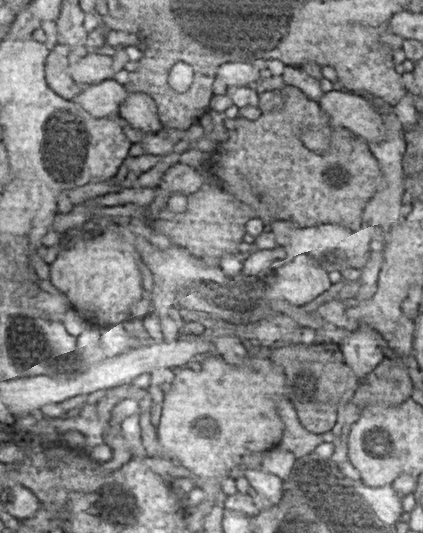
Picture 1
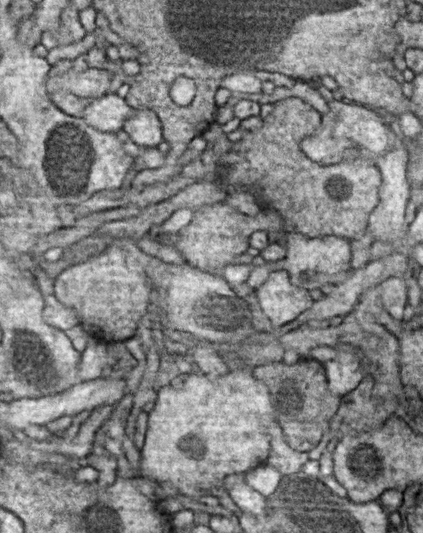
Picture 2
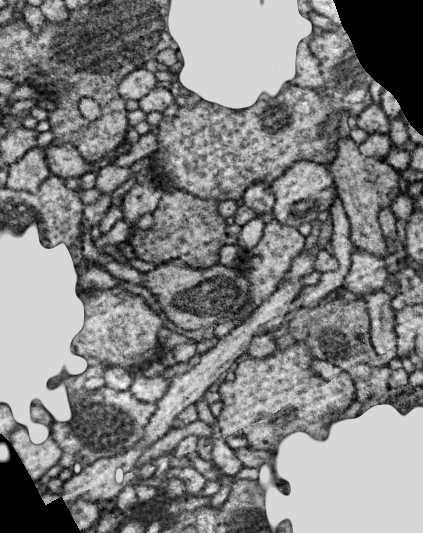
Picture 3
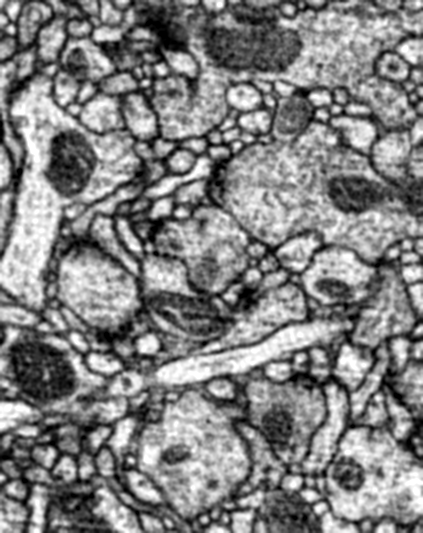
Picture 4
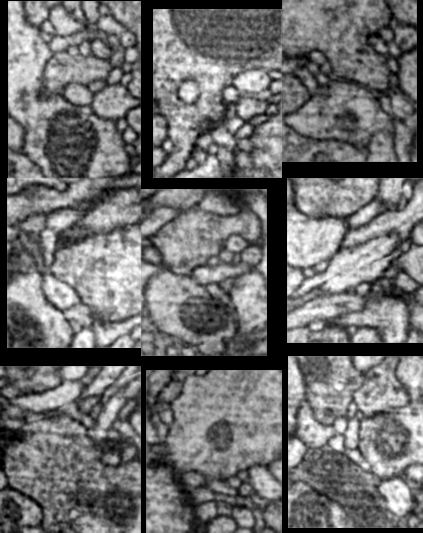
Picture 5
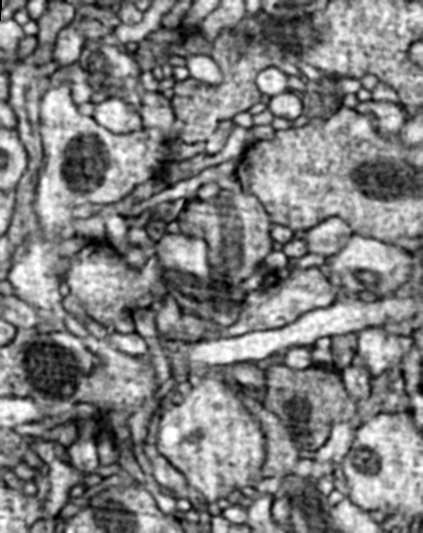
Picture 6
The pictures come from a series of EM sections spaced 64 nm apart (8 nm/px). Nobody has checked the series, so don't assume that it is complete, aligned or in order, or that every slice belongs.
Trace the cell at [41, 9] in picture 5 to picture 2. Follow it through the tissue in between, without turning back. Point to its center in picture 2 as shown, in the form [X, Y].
[30, 32]

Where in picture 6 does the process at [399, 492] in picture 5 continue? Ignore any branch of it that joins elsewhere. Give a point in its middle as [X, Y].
[346, 517]

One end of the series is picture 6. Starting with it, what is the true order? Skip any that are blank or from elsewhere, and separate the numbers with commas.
6, 4, 3, 1, 2, 5

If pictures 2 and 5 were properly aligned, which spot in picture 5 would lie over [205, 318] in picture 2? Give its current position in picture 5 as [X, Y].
[180, 319]

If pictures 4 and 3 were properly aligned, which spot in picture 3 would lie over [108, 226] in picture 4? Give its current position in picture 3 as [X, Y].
[87, 266]

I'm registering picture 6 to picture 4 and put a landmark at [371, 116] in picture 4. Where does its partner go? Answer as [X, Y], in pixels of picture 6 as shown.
[401, 104]

